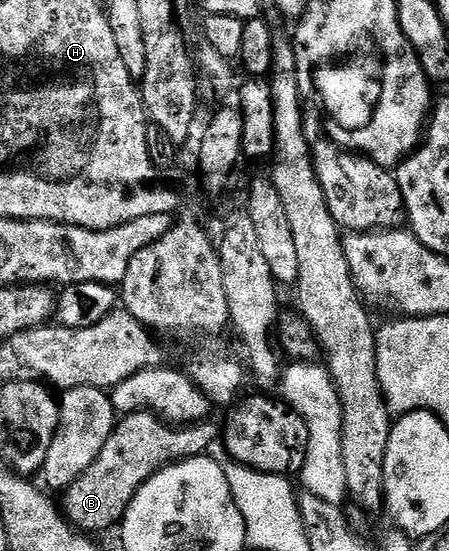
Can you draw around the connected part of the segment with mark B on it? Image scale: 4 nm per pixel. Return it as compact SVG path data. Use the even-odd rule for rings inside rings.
M148 410L124 414L116 422L109 441L105 441L105 449L97 453L97 461L62 492L61 510L67 522L80 533L118 528L133 497L156 473L172 463L207 455L209 445L220 439L220 428L216 424L214 427L211 421L174 426Z

